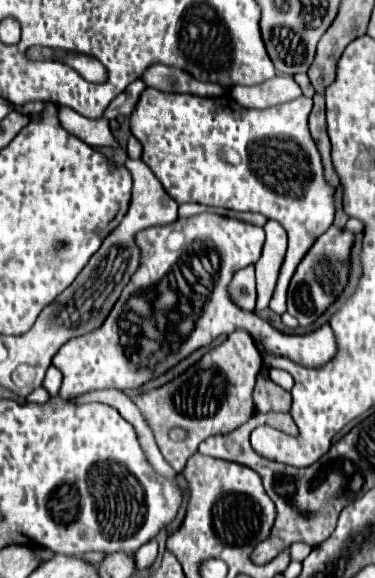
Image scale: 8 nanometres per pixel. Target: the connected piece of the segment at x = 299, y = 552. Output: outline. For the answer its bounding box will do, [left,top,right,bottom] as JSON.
[291,542,311,562]

